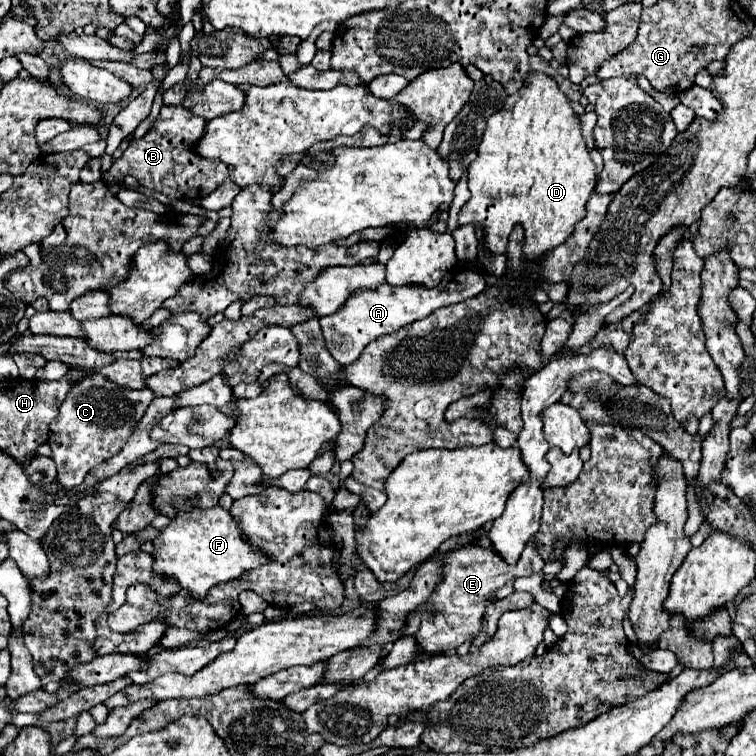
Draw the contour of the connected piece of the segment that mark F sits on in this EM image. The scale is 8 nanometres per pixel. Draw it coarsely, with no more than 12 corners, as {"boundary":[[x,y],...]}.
{"boundary":[[222,506],[182,508],[154,574],[202,600],[270,564]]}

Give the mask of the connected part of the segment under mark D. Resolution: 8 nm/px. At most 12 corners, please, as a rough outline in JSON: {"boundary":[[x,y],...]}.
{"boundary":[[530,72],[486,122],[458,222],[532,268],[584,218],[580,118]]}

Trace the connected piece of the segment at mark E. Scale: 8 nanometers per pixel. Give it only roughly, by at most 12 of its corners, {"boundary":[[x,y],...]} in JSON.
{"boundary":[[530,538],[514,566],[490,546],[444,560],[416,632],[426,654],[470,642],[504,584],[538,574]]}

